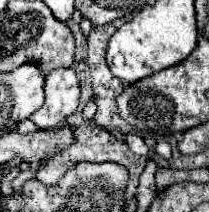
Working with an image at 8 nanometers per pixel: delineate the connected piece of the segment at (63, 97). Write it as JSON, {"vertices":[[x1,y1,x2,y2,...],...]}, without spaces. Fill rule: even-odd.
{"vertices":[[54,69,44,79,44,105,30,115,38,129,52,129,60,125,78,107,80,83,72,69]]}

